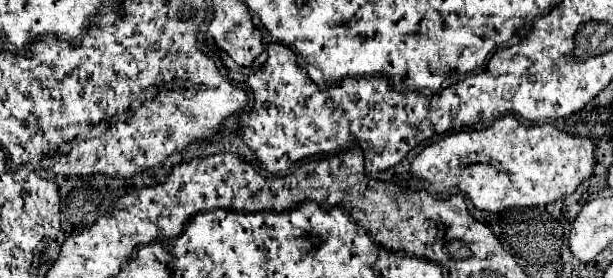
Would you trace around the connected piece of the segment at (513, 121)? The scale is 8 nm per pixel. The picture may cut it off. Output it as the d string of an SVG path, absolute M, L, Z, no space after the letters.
M513 115L483 129L453 131L421 149L411 173L433 185L437 193L459 189L477 209L503 213L515 207L539 207L571 195L593 175L597 145L591 137L565 133L553 123L525 123Z

